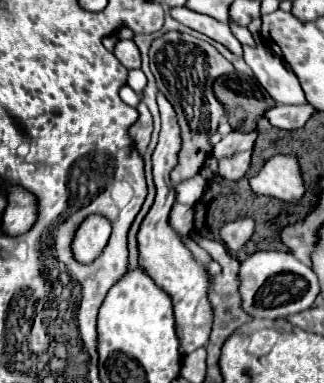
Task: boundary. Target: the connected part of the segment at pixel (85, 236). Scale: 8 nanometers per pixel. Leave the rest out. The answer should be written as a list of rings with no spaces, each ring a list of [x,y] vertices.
[[[89,216],[75,234],[75,242],[73,242],[75,260],[83,264],[95,260],[105,248],[109,234],[111,234],[109,220],[103,220],[103,216]]]

